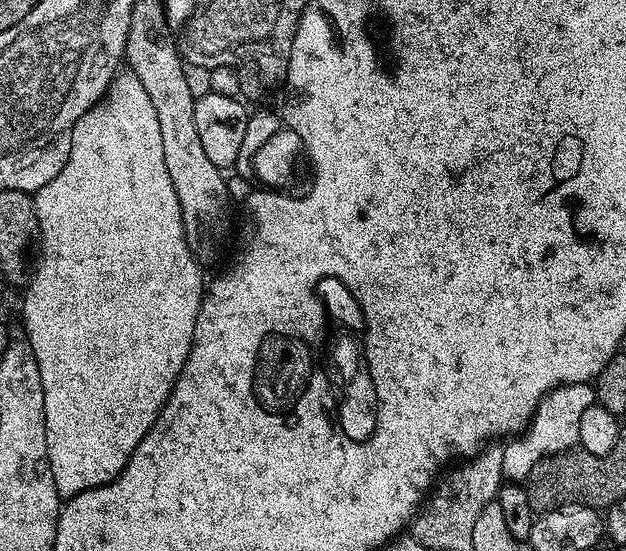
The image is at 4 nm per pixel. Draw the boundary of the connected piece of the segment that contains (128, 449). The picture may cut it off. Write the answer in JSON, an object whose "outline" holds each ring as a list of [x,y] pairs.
{"outline":[[[119,71],[106,89],[104,99],[80,117],[72,130],[72,150],[68,154],[64,170],[60,170],[60,174],[56,174],[56,178],[52,178],[48,186],[33,193],[33,198],[38,219],[40,255],[36,260],[36,271],[25,289],[26,297],[22,300],[22,324],[26,327],[24,336],[36,354],[40,378],[44,382],[44,430],[48,438],[52,478],[56,478],[58,495],[63,501],[68,501],[82,492],[118,479],[118,475],[132,458],[136,446],[140,446],[144,434],[148,434],[148,430],[156,422],[190,353],[196,318],[200,314],[204,295],[204,272],[189,253],[184,236],[184,222],[181,220],[180,202],[176,198],[176,190],[172,190],[168,166],[164,166],[164,146],[160,139],[160,122],[156,119],[156,109],[148,99],[140,78],[136,78],[134,72]]]}

